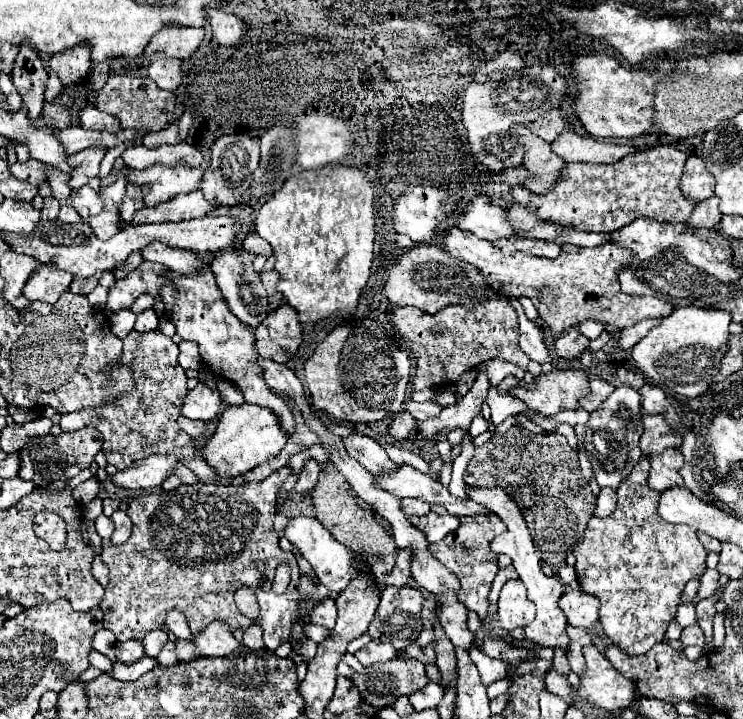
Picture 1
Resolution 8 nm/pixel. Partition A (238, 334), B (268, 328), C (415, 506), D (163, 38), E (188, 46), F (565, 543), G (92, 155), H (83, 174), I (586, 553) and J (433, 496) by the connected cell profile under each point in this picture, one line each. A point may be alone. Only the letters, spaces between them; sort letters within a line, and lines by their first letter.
A
B
C
D E
F
G H
I
J

